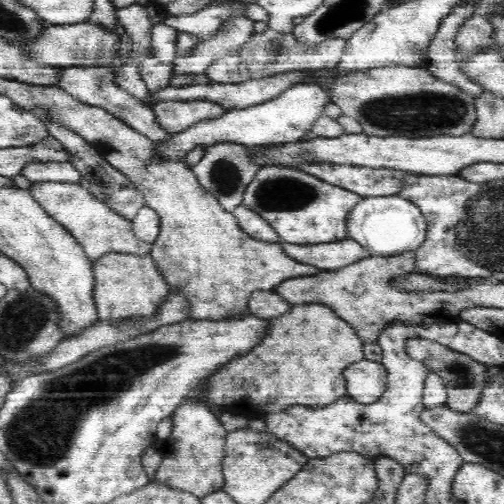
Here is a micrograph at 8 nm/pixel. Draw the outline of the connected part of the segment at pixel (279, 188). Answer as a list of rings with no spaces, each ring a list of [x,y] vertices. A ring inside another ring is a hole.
[[[264,165],[259,168],[248,188],[242,204],[264,217],[266,222],[286,242],[300,245],[336,242],[346,238],[348,216],[364,196],[328,184],[300,169]]]

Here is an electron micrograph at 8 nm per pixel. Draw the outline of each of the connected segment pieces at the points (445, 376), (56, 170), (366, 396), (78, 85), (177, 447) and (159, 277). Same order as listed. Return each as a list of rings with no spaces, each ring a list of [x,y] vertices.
[[[422,338],[408,341],[406,351],[408,356],[424,364],[426,372],[434,372],[443,380],[447,399],[440,406],[446,406],[448,410],[454,410],[460,414],[471,414],[471,411],[480,402],[483,388],[489,384],[484,364],[470,358],[463,352]]]
[[[34,159],[21,168],[21,174],[26,176],[32,183],[52,182],[53,179],[64,182],[80,183],[82,175],[70,162],[39,162]]]
[[[361,359],[345,368],[342,375],[347,383],[347,397],[362,405],[377,402],[387,389],[388,372],[382,362]]]
[[[72,67],[63,68],[63,76],[60,77],[60,84],[68,94],[74,95],[80,102],[90,103],[92,106],[103,107],[104,110],[110,111],[116,118],[120,118],[128,126],[139,131],[140,134],[147,135],[154,142],[168,142],[170,134],[162,132],[161,126],[156,122],[154,111],[150,103],[144,103],[142,99],[136,98],[130,91],[126,91],[115,82],[113,77],[113,68],[102,69],[100,67]]]
[[[182,403],[171,419],[171,433],[159,444],[163,461],[157,467],[153,480],[178,490],[191,491],[200,498],[222,490],[224,482],[222,467],[228,432],[219,417],[215,416],[212,406]]]
[[[112,252],[94,259],[93,281],[94,301],[97,307],[97,316],[102,322],[111,322],[112,325],[124,325],[124,322],[136,316],[148,316],[156,312],[158,304],[170,292],[167,280],[159,270],[154,257],[150,254],[136,255],[124,252]]]

